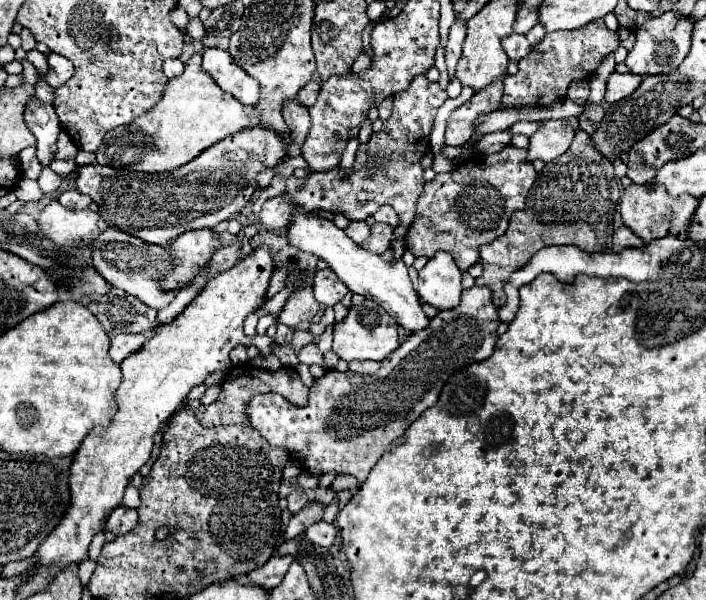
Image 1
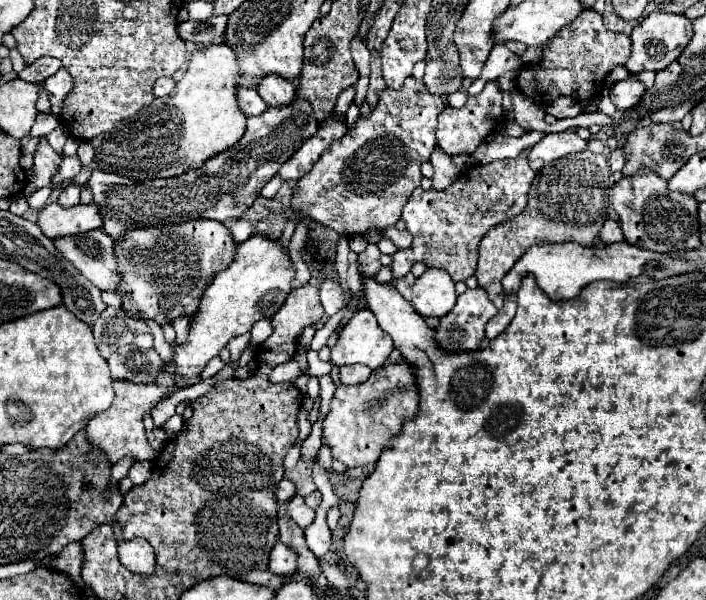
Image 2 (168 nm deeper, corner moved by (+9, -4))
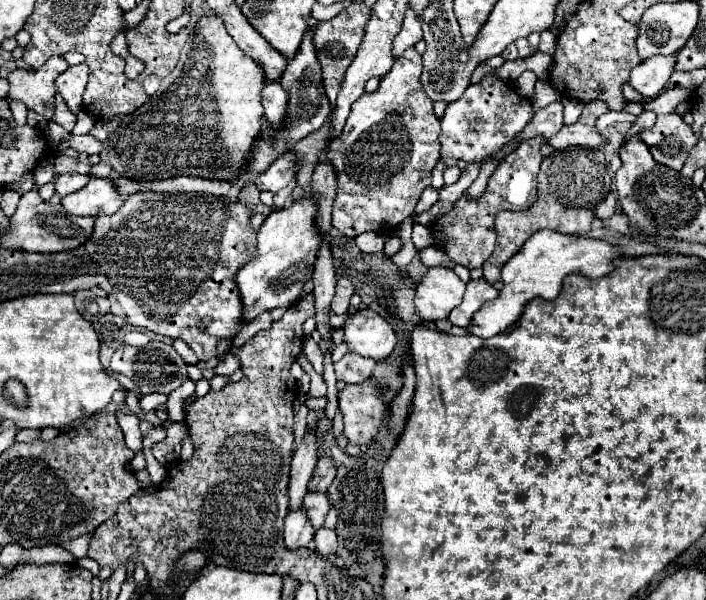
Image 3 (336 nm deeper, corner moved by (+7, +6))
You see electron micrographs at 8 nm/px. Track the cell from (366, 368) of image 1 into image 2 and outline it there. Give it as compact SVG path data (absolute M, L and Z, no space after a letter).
M341 366L339 368L339 376L341 376L341 384L347 386L355 386L355 384L363 384L369 378L371 370L367 366Z

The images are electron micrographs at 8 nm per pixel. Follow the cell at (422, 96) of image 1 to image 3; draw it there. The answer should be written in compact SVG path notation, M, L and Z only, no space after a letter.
M409 48L401 58L395 60L391 72L379 80L375 92L365 92L353 106L345 122L341 136L333 138L325 150L325 162L335 166L337 174L337 196L333 202L333 228L345 236L359 236L363 232L387 234L395 230L405 218L415 212L419 196L431 184L431 170L439 160L439 118L433 112L433 102L423 94L421 86L423 60Z

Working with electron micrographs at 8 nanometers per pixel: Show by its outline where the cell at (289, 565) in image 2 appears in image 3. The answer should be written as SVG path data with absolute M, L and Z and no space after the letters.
M293 510L285 518L285 546L287 550L299 550L307 548L307 544L313 540L313 526L309 524L305 510Z

